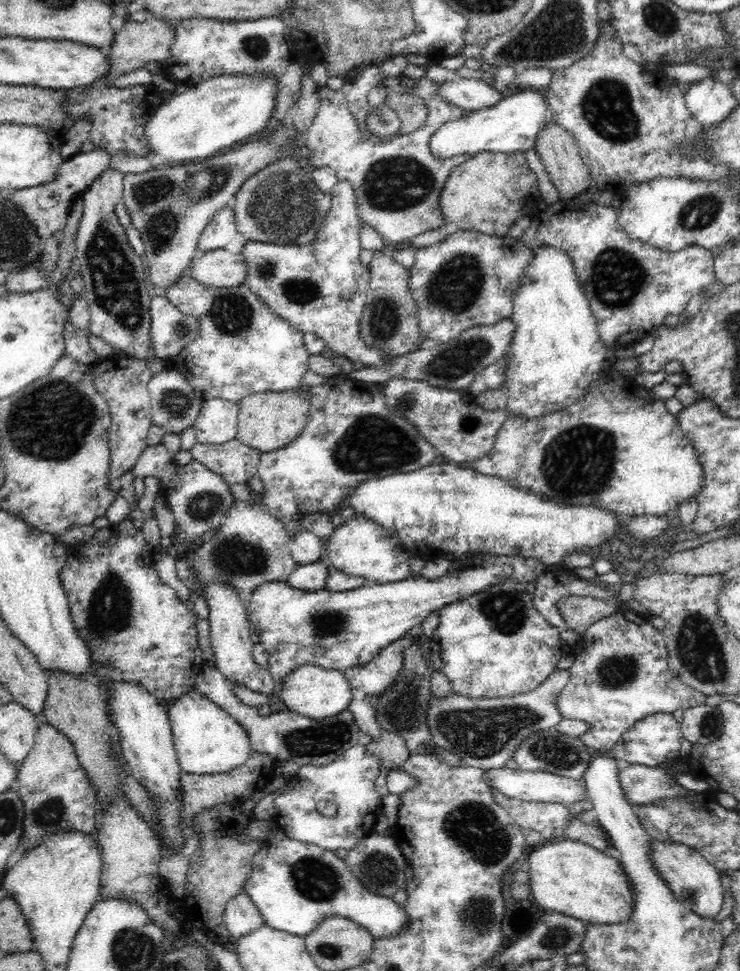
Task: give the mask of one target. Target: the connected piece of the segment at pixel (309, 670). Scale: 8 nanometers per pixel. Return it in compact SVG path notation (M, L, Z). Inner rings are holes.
M313 664L298 666L288 674L281 683L280 698L286 704L288 711L311 718L312 720L324 720L330 716L340 714L346 710L353 698L352 688L345 674L340 670L324 670Z

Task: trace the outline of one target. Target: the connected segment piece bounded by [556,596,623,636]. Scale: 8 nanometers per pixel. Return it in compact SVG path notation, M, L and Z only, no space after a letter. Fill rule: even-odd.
M566 596L556 605L566 624L580 636L594 622L608 618L623 608L623 603L616 598L600 600L591 596Z

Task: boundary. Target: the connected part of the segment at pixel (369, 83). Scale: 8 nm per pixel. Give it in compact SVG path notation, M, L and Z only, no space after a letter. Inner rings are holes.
M373 65L366 68L354 80L345 82L341 88L356 124L361 127L366 125L366 116L372 112L372 105L368 103L367 96L381 79L380 66Z

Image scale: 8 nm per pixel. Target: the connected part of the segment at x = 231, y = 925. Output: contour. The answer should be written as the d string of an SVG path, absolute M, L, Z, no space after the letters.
M244 890L238 897L232 898L232 901L227 903L224 912L224 925L231 936L231 945L238 938L254 932L256 928L260 928L264 924L260 911Z

